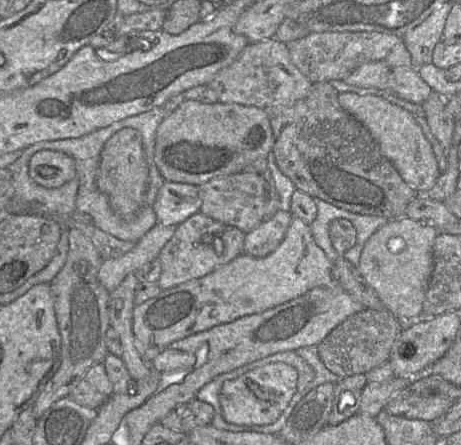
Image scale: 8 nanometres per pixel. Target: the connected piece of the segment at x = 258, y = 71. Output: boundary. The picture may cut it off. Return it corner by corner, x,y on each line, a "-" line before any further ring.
274,37
249,43
236,60
215,74
208,84
216,92
218,102
261,109
272,105
291,105
304,98
311,86
312,82
292,62
286,44

